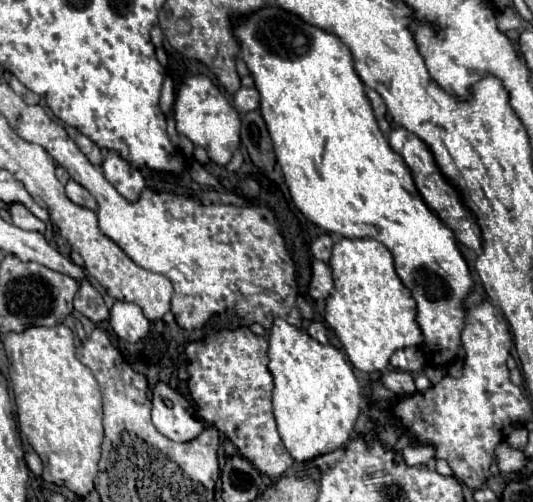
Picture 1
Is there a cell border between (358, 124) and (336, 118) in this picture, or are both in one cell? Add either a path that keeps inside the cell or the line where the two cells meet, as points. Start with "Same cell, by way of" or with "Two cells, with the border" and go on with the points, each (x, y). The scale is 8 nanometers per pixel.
Same cell, by way of (345, 126)

